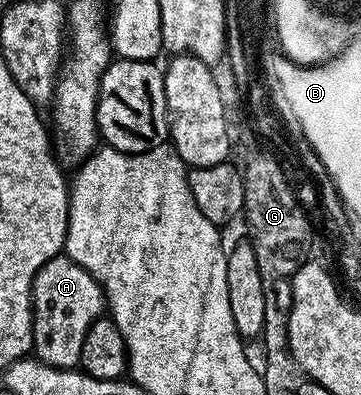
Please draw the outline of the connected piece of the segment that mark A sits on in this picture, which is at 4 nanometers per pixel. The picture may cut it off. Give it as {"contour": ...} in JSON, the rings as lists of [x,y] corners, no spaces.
{"contour":[[[59,255],[48,259],[40,271],[36,271],[36,279],[32,283],[32,299],[34,300],[34,347],[33,356],[54,369],[72,369],[82,360],[84,335],[88,335],[88,327],[107,312],[106,296],[70,257]]]}

